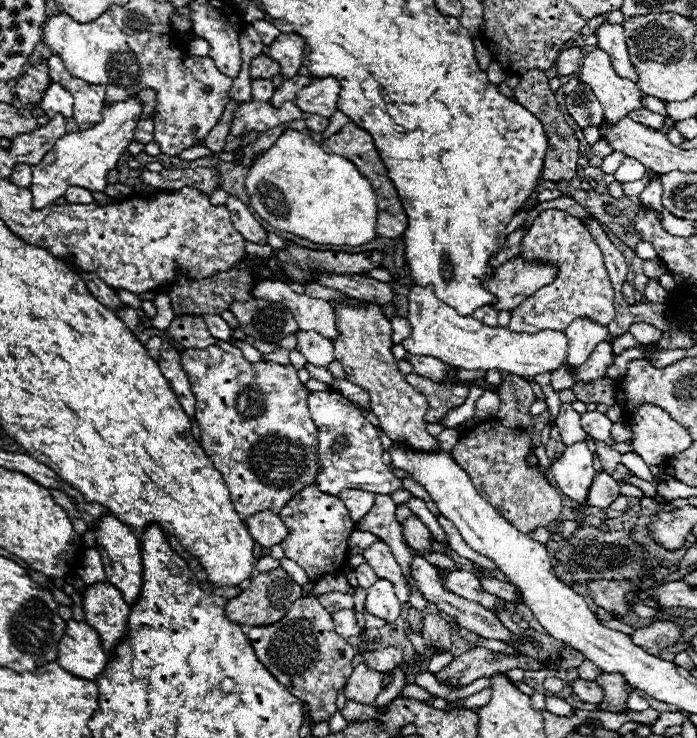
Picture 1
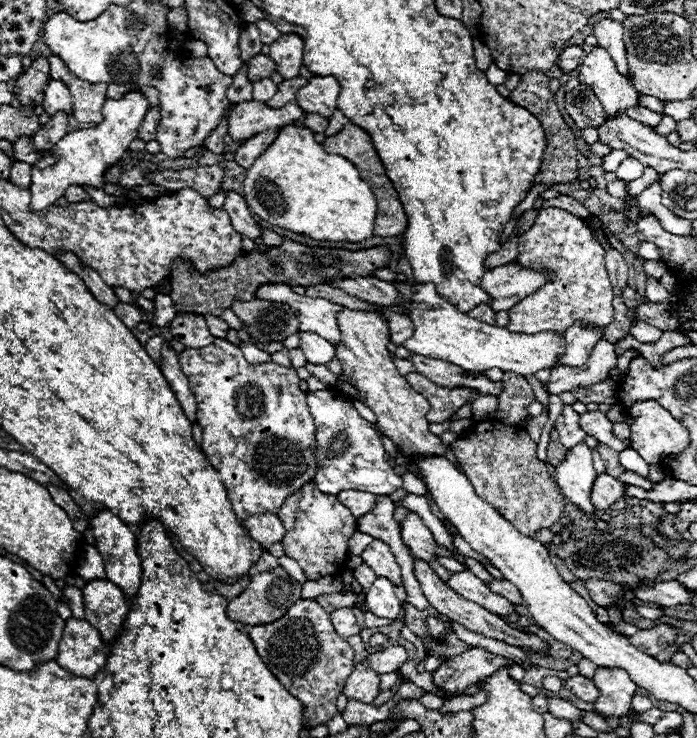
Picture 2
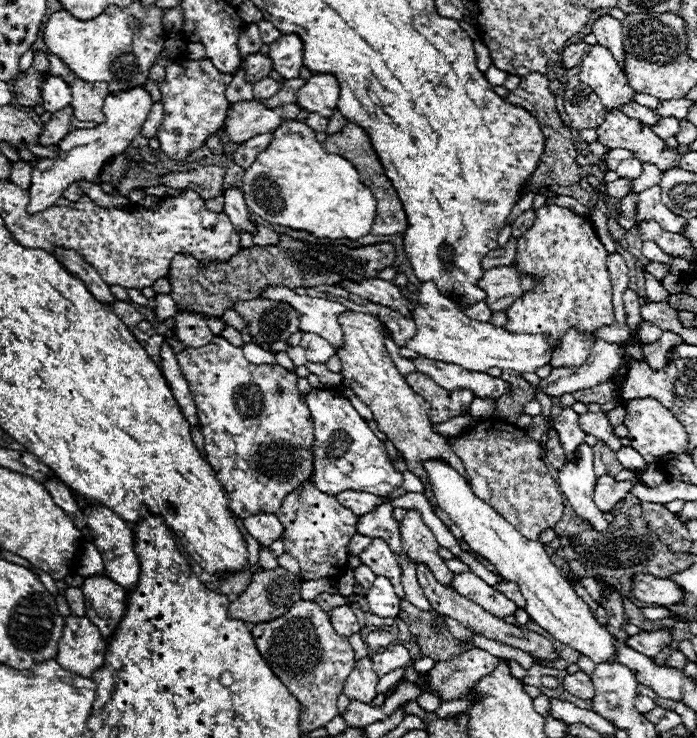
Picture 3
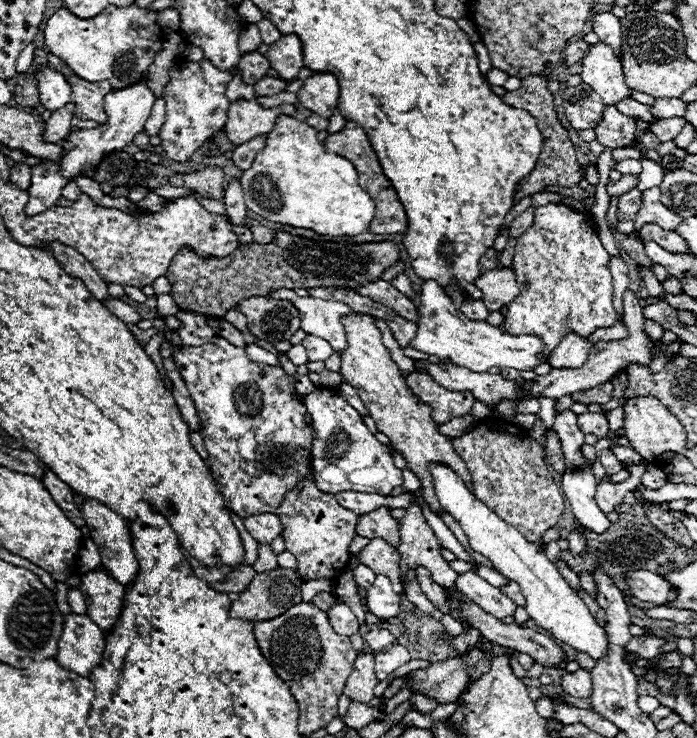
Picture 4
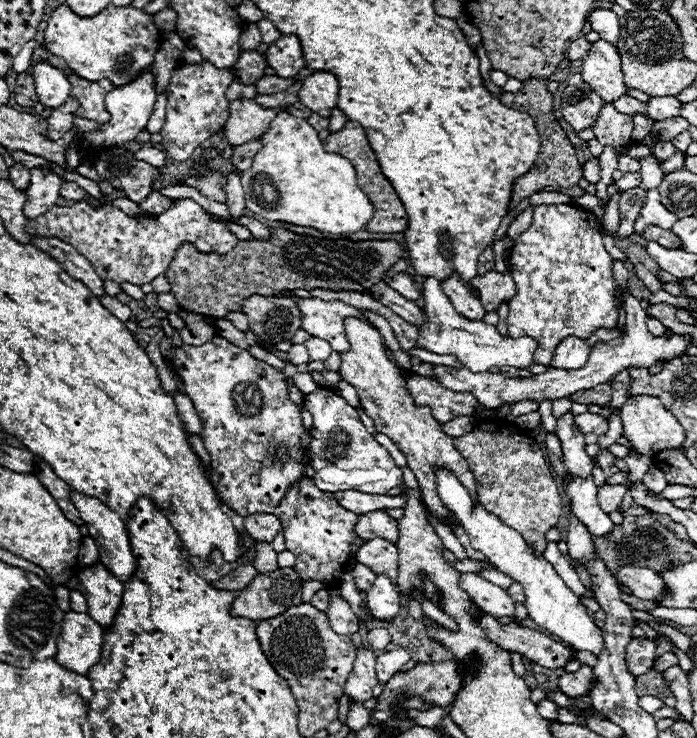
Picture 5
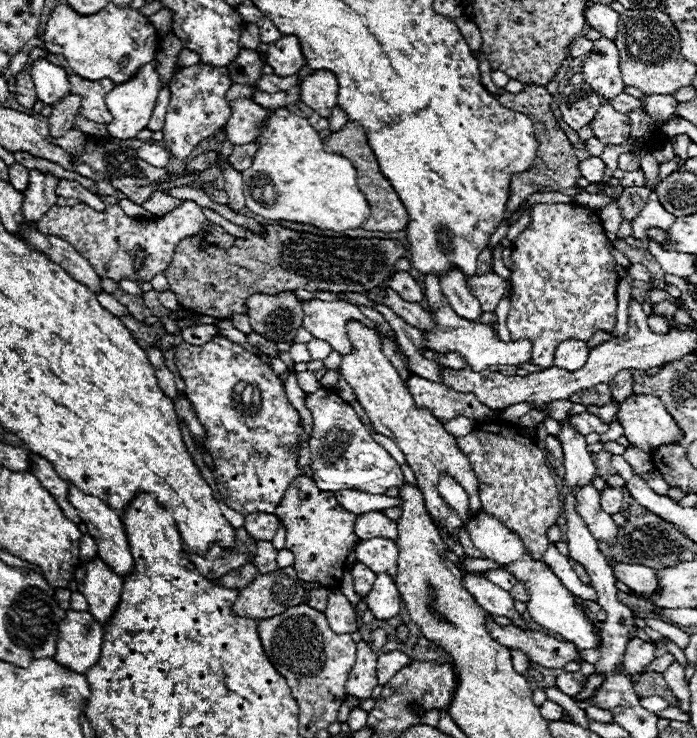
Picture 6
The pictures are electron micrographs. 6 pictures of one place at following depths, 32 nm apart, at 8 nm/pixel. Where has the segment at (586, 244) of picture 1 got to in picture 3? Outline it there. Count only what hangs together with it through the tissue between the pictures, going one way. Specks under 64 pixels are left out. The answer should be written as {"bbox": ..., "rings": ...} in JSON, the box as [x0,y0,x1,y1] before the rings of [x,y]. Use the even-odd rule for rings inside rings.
{"bbox":[506,206,614,346],"rings":[[[542,206],[536,210],[536,220],[532,228],[518,238],[514,268],[520,274],[528,274],[538,278],[538,284],[520,296],[508,310],[506,310],[506,330],[512,334],[544,334],[550,346],[556,346],[560,338],[568,332],[568,328],[578,328],[582,334],[594,332],[602,326],[610,326],[614,322],[614,308],[612,308],[612,282],[606,268],[606,250],[596,236],[594,224],[590,216],[574,214],[562,206]]]}

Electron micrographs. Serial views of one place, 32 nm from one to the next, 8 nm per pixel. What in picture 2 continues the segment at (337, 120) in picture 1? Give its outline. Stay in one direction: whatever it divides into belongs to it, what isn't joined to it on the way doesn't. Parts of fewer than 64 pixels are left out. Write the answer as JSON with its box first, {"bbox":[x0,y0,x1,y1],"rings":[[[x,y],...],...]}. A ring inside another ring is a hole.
{"bbox":[324,110,348,136],"rings":[[[336,110],[328,120],[330,120],[330,124],[328,124],[326,132],[324,132],[326,136],[330,136],[330,134],[334,134],[334,132],[340,132],[340,130],[342,130],[342,126],[344,126],[344,124],[348,124],[348,118],[346,118],[340,110]]]}

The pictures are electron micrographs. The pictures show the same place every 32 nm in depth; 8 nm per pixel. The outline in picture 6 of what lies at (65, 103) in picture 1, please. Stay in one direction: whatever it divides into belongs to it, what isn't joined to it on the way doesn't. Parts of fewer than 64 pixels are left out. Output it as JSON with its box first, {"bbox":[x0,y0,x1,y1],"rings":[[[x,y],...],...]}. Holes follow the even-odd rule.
{"bbox":[30,58,70,104],"rings":[[[40,58],[32,64],[30,76],[34,80],[36,94],[44,104],[54,104],[70,92],[68,74],[60,66],[48,62],[46,58]]]}

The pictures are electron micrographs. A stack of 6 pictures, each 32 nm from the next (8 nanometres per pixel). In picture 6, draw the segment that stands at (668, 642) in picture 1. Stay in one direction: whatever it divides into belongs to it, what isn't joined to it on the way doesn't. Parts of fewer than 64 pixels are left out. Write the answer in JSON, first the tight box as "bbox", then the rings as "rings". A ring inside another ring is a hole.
{"bbox":[620,638,656,674],"rings":[[[640,638],[630,640],[624,650],[624,660],[622,660],[624,664],[622,664],[620,672],[626,672],[626,674],[640,672],[646,664],[650,664],[654,660],[654,650],[656,650],[656,646],[650,642],[642,642]]]}

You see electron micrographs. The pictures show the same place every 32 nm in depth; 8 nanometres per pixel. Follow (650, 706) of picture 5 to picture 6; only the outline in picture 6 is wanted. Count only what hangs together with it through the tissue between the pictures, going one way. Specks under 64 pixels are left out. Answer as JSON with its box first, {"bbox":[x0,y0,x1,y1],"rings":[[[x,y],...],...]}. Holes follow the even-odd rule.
{"bbox":[640,696,670,712],"rings":[[[648,696],[648,698],[640,698],[640,704],[644,706],[644,708],[648,708],[650,712],[660,712],[660,710],[666,710],[670,704],[662,698],[662,696]]]}

